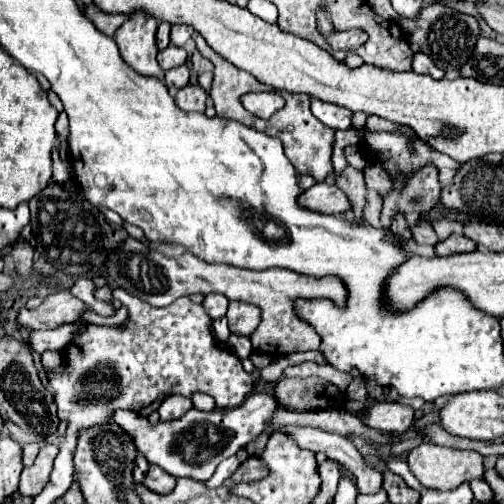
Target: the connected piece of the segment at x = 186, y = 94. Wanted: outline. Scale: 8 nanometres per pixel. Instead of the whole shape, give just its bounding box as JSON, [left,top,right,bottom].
[174,84,208,112]

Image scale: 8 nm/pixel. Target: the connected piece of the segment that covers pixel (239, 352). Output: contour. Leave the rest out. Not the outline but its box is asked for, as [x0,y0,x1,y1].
[228,334,252,358]

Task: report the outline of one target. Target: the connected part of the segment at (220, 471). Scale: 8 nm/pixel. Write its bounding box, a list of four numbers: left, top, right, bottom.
[206,456,238,486]

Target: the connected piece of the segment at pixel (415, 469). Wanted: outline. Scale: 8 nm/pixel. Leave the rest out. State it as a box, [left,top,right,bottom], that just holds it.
[408,442,484,490]

